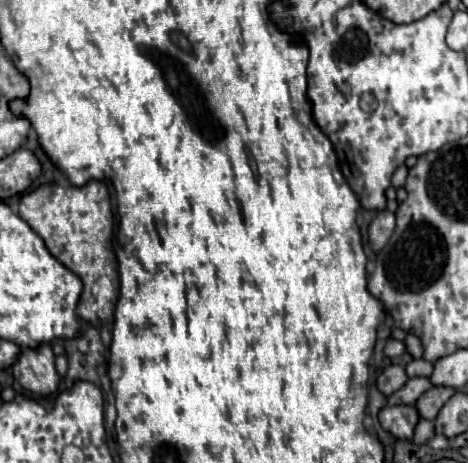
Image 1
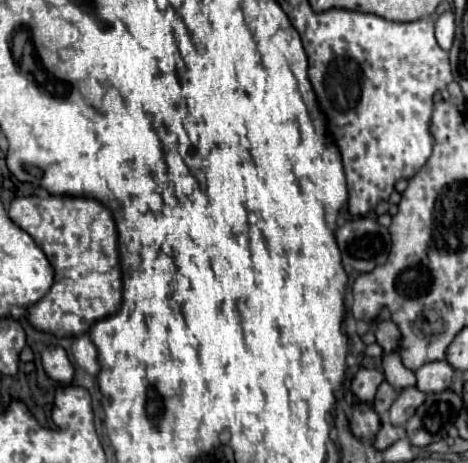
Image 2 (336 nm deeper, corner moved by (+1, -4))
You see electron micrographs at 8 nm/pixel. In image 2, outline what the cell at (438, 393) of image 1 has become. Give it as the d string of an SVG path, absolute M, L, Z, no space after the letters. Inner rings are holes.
M403 388L399 392L399 398L395 400L393 408L389 410L389 422L393 426L405 426L407 420L415 414L415 410L425 402L427 394L423 394L417 388Z

